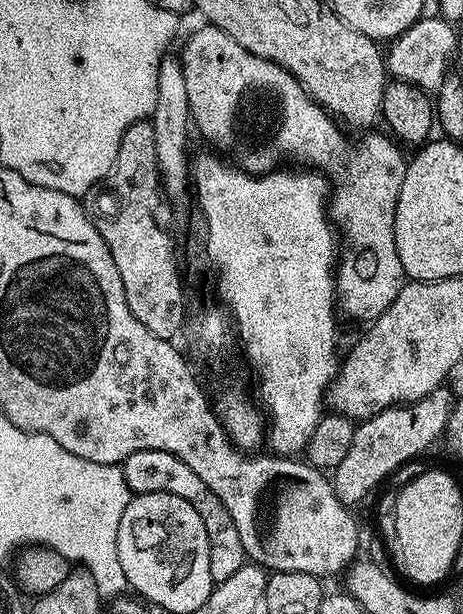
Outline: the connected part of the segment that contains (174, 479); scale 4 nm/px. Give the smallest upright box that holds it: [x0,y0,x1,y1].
[123,449,248,584]

